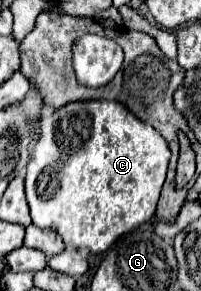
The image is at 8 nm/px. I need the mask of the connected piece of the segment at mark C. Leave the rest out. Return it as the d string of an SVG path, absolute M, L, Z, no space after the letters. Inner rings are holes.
M116 101L68 103L40 121L40 133L30 153L24 187L32 221L38 227L56 231L70 247L104 253L120 235L154 217L168 161L166 139L152 125L138 121L124 105Z

